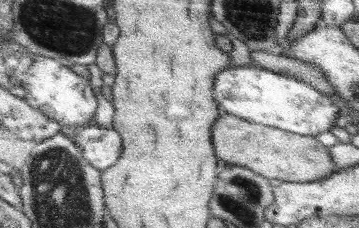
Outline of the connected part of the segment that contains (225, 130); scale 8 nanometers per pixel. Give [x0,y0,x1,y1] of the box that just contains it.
[214,113,341,182]

